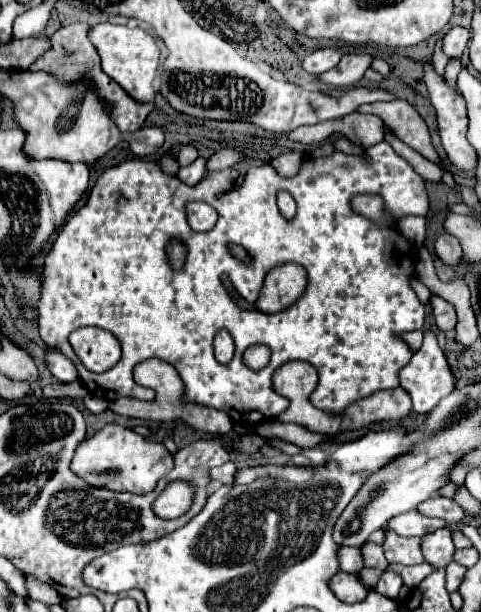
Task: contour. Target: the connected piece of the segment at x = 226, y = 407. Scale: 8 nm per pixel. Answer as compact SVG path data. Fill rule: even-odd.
M386 141L368 147L366 153L368 153L368 157L370 157L368 163L366 163L364 159L360 159L360 157L344 155L344 153L340 153L340 151L336 151L332 157L326 157L326 159L308 159L308 161L304 161L300 173L294 175L294 177L290 177L290 179L280 177L280 175L274 171L274 167L268 165L268 163L266 163L266 165L254 165L254 167L250 167L248 173L244 175L244 181L242 181L240 187L234 187L234 189L224 191L224 193L218 193L218 185L214 185L214 183L210 181L210 179L212 179L210 175L204 175L204 179L202 179L198 185L190 187L190 185L182 183L178 177L162 173L160 167L158 167L158 163L156 163L154 159L152 159L152 161L148 161L148 159L130 159L130 161L122 161L122 163L118 163L118 165L106 169L106 171L100 175L100 179L96 181L96 185L94 185L94 189L92 189L92 193L90 193L86 205L80 207L78 211L74 211L74 215L68 219L68 223L60 229L58 237L54 239L50 253L46 255L46 263L44 263L44 289L42 289L42 299L40 299L40 303L38 303L38 309L40 309L38 329L40 329L42 341L44 341L46 345L58 347L68 359L72 359L74 365L76 365L76 369L78 369L78 375L80 375L80 381L84 383L84 387L88 387L90 393L94 393L94 395L100 395L100 389L102 389L102 393L106 393L104 397L106 397L108 401L112 401L112 399L116 399L116 397L120 397L120 395L122 395L122 397L144 399L144 401L154 399L154 391L152 391L152 389L134 383L132 371L134 371L134 367L136 367L138 363L156 357L156 359L162 359L162 361L174 365L174 369L178 371L178 375L182 377L182 381L184 381L184 385L186 385L186 399L188 399L188 401L196 401L196 403L202 403L202 405L216 407L216 409L226 411L228 415L232 415L234 421L244 421L244 423L250 423L250 425L258 425L258 423L262 423L262 421L266 421L266 419L272 419L272 417L276 417L278 413L282 413L282 411L288 407L290 401L274 391L274 387L272 387L272 375L274 375L274 371L276 371L280 365L284 365L284 363L288 363L288 361L294 361L294 359L306 361L306 363L310 363L310 365L316 367L316 371L318 371L318 385L316 385L314 393L310 395L310 401L312 401L312 405L316 405L318 409L324 409L324 411L330 411L330 413L340 413L340 411L344 411L352 401L358 401L360 397L366 397L366 395L378 391L378 389L392 389L392 387L398 387L398 371L400 371L400 369L410 361L410 357L414 355L412 349L410 349L410 345L402 339L402 333L408 333L408 331L414 331L414 329L422 329L424 317L426 317L426 307L420 303L420 299L416 297L416 293L412 291L412 287L410 287L410 283L408 283L408 281L414 277L414 265L416 265L416 259L412 259L412 255L414 255L412 243L404 239L404 235L398 231L398 227L396 227L394 223L396 223L400 217L404 217L404 215L427 215L429 210L429 199L423 178L420 175L416 175L414 169L412 169L400 155L396 155L394 149L392 149ZM278 191L288 191L288 193L292 193L294 199L296 199L296 203L298 203L298 215L296 215L292 221L286 221L286 219L280 215L278 207L276 207L276 195L278 195ZM356 193L378 193L378 195L384 197L386 209L388 209L388 213L394 217L394 221L392 221L392 243L390 243L390 225L380 227L380 225L376 225L376 223L372 223L372 221L368 221L368 219L356 215L356 213L350 209L350 197L356 195ZM190 201L204 201L204 203L212 205L212 207L218 211L218 215L220 215L220 217L218 217L218 225L216 225L212 231L196 233L196 231L190 229L190 225L188 225L188 221L186 221L186 205L188 205ZM172 237L182 239L182 241L188 245L188 251L190 251L190 255L188 255L188 259L186 259L186 265L182 267L182 271L176 271L176 273L174 273L174 269L168 265L168 261L166 261L166 251L164 251L166 243L168 243ZM228 243L240 243L240 245L244 245L246 251L252 255L252 263L246 265L246 263L236 261L236 259L230 255L230 251L226 249ZM282 263L298 263L298 265L302 265L302 267L308 271L308 291L306 291L292 307L288 307L286 311L280 311L278 315L276 315L276 313L274 313L274 315L268 315L268 313L262 313L262 311L256 311L256 309L254 309L254 311L246 311L246 319L244 319L244 311L232 301L230 293L226 291L226 287L224 287L224 283L222 283L222 273L228 275L229 280L232 281L232 285L236 287L236 291L238 291L248 303L254 303L254 301L258 299L262 287L264 287L264 279L266 279L268 271L274 269L274 267L278 267L278 265L282 265ZM80 327L100 327L100 329L106 329L106 331L114 333L114 337L120 341L120 345L122 345L122 357L120 357L120 361L118 361L112 369L108 369L106 373L92 373L92 371L88 371L88 369L80 363L80 359L78 359L78 355L74 353L72 345L68 343L68 335L70 335L72 331L80 329ZM220 329L226 329L226 331L232 335L234 345L236 345L234 359L232 359L228 365L220 365L220 363L214 359L214 351L212 351L212 341L214 341L214 337L216 337L216 333L218 333ZM250 345L268 345L268 347L270 347L272 359L270 359L270 365L268 365L266 369L262 369L262 371L252 371L252 369L248 369L248 367L244 365L242 353L244 353Z

